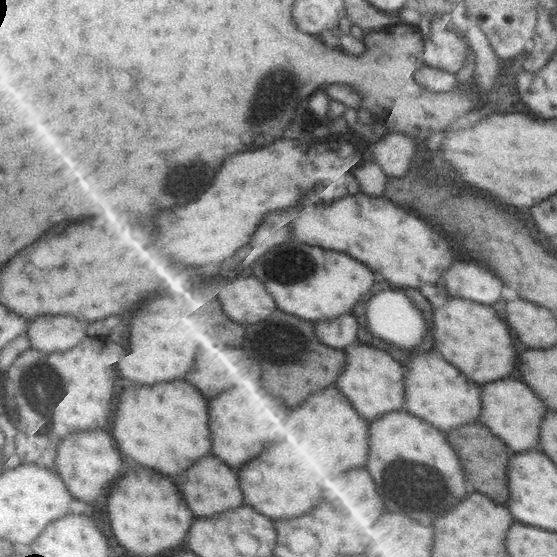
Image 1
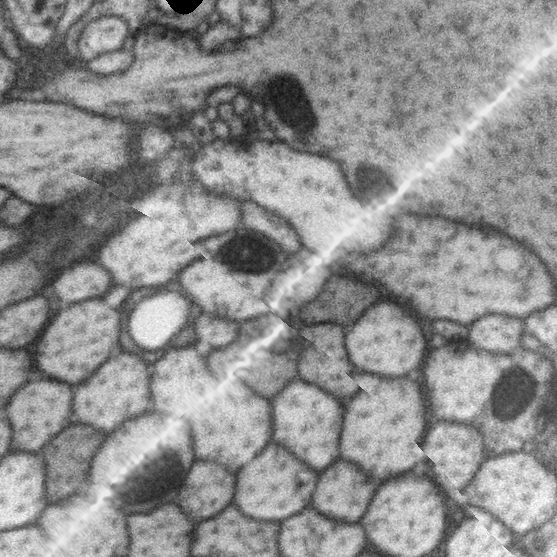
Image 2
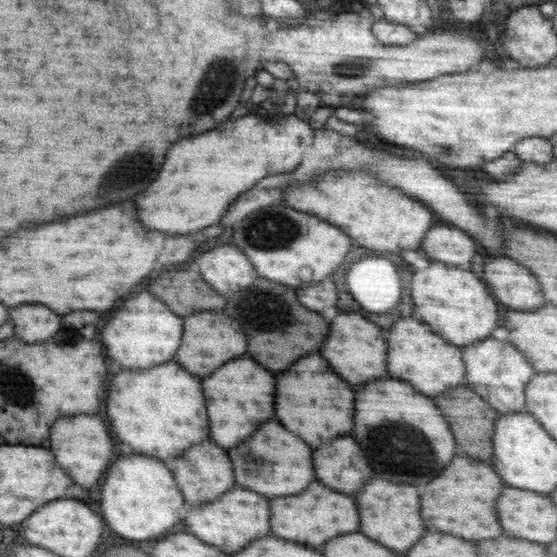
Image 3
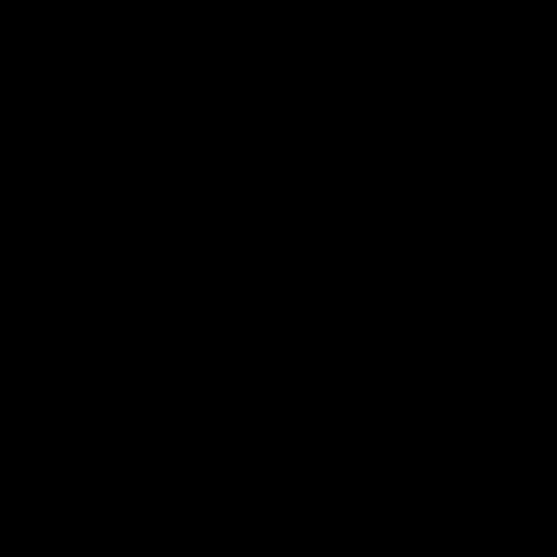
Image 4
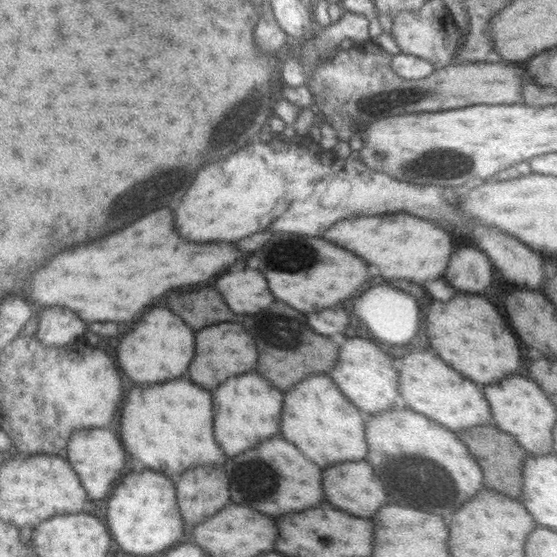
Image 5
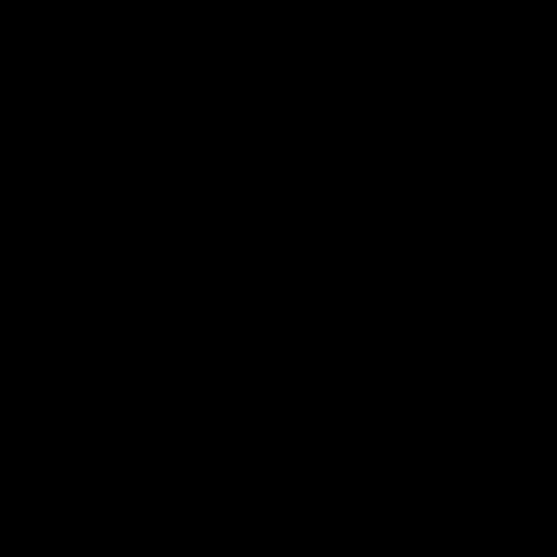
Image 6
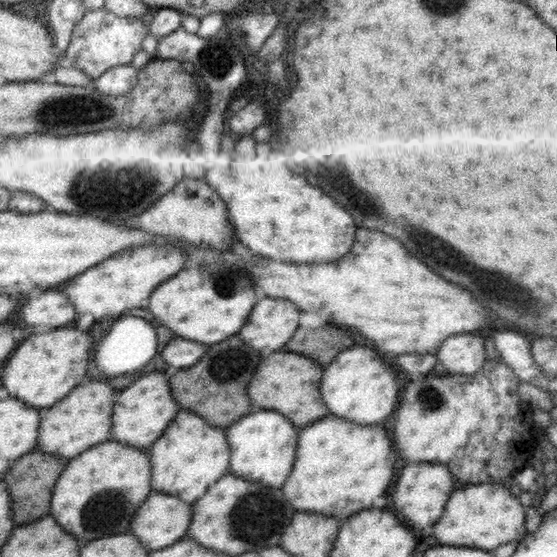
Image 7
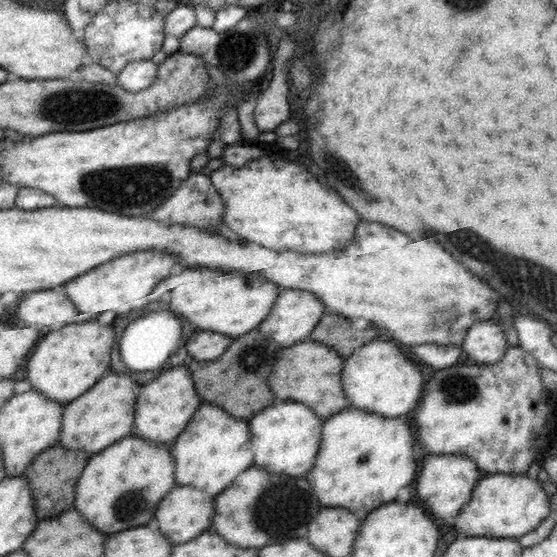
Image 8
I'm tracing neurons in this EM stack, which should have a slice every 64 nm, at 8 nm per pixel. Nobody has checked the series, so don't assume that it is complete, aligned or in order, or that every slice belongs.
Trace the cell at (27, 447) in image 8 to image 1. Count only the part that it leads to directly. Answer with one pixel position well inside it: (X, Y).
(512, 410)

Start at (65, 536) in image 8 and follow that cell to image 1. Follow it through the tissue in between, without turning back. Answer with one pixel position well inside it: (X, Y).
(470, 539)

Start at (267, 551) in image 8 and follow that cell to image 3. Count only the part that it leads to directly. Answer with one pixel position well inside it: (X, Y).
(240, 516)

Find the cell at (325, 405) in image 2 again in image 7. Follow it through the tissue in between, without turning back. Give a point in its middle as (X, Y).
(263, 445)

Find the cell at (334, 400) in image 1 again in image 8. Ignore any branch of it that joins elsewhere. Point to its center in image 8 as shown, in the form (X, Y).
(215, 449)

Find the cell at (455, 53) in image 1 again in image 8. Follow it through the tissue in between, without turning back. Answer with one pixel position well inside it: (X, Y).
(121, 33)

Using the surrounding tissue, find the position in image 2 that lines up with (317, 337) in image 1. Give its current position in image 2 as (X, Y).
(240, 337)

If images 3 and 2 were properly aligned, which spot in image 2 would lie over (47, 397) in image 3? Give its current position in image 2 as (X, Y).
(481, 406)

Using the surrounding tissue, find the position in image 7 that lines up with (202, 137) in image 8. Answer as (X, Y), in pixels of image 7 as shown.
(185, 146)

